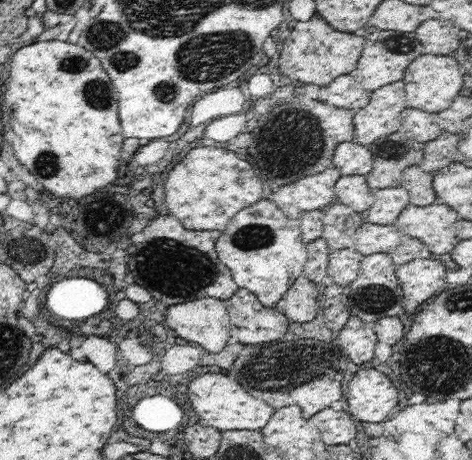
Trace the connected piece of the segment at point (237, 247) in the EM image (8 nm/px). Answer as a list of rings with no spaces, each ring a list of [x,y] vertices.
[[[269,198],[240,210],[230,226],[221,231],[215,242],[218,259],[230,269],[239,289],[248,289],[266,307],[274,308],[284,293],[303,274],[309,260],[307,245],[303,241],[297,221],[288,218]]]

